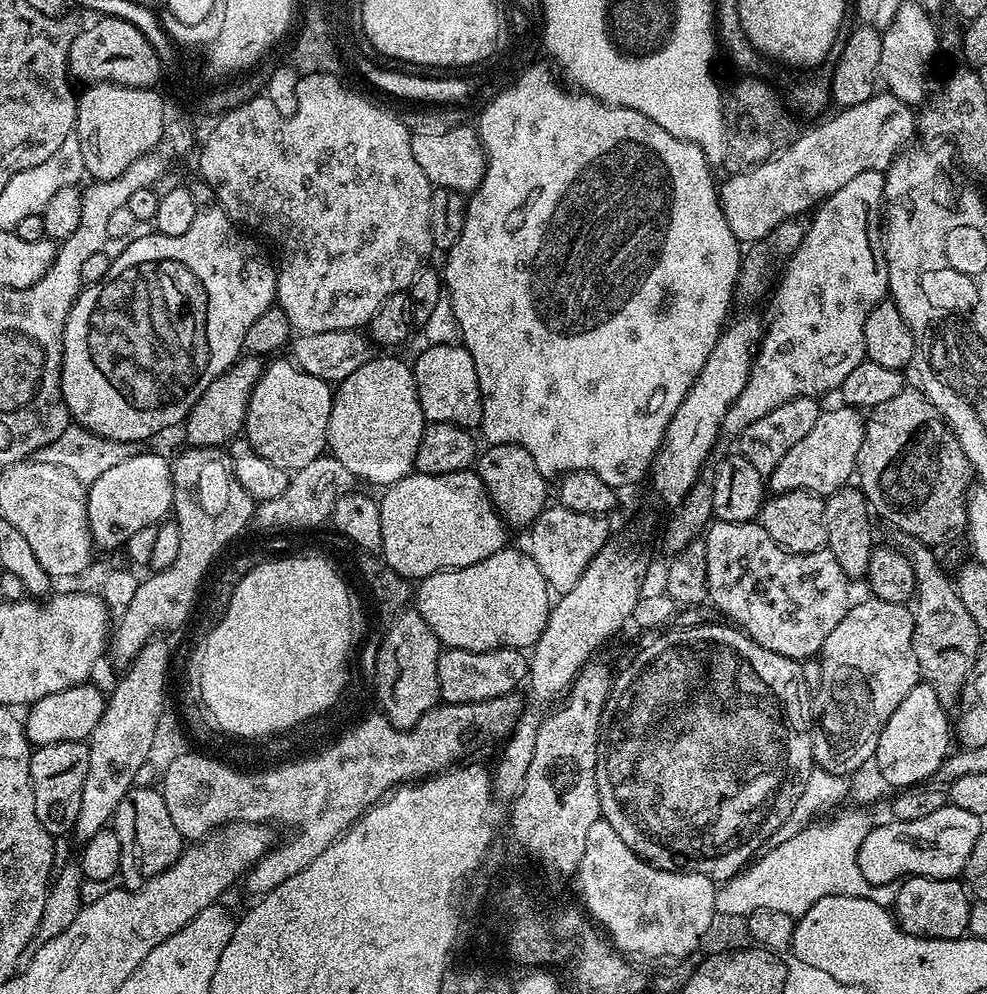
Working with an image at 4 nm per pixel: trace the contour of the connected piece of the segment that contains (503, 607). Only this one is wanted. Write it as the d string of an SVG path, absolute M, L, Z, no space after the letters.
M506 546L498 554L490 554L490 558L482 562L474 562L474 566L462 566L454 570L430 574L427 584L421 589L415 589L415 611L428 617L430 630L434 630L434 634L440 639L444 648L475 652L485 652L495 648L528 650L538 642L539 636L546 630L548 614L553 608L553 601L548 600L550 589L546 578L542 578L542 570L538 570L537 564L534 563L534 558L529 556L527 551L520 549L519 552L512 547Z

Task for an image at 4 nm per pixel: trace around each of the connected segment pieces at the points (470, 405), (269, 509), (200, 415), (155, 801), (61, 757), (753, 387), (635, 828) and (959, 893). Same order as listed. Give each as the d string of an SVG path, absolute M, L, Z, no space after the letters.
M463 343L428 344L425 352L411 365L425 421L434 424L454 424L457 428L475 429L482 418L484 397L478 386L478 370L474 358Z
M331 454L322 455L310 462L310 466L302 466L289 475L286 494L257 503L259 523L268 528L275 528L279 534L287 533L287 528L303 530L309 524L315 525L333 504L333 496L337 496L337 493L351 493L352 484L354 485L354 478L350 470L342 466L342 462L338 462Z
M245 355L225 370L198 398L182 425L187 443L193 448L218 448L227 445L227 440L235 441L243 433L244 419L248 413L250 394L260 380L262 364L255 356Z
M133 786L128 791L128 798L118 806L114 817L114 831L122 846L118 876L123 887L141 888L180 857L182 837L170 818L170 810L166 810L164 794L159 787Z
M58 742L57 744L41 744L33 751L30 758L30 778L34 790L34 814L38 814L38 822L53 836L60 838L73 831L78 822L78 810L82 807L82 786L86 782L86 770L90 767L90 754L87 743Z
M863 172L850 178L850 182L846 182L846 186L842 186L842 190L838 190L833 196L828 196L825 200L820 201L818 207L811 213L812 225L809 223L805 227L801 245L798 246L796 252L787 257L788 265L784 268L784 277L781 278L780 286L776 290L776 297L772 300L772 321L769 324L767 321L766 327L763 329L760 343L752 357L752 369L746 378L746 386L742 386L742 394L738 394L738 398L728 407L728 412L724 415L723 431L725 433L738 434L742 430L746 430L746 426L750 426L750 422L758 422L758 418L762 418L762 414L770 414L770 410L774 410L774 406L782 406L782 402L790 402L799 396L820 398L823 397L823 392L835 393L846 378L846 374L850 374L850 370L854 370L854 366L858 366L865 360L864 327L866 326L866 318L870 314L870 310L874 310L874 306L878 306L880 301L888 296L888 271L882 251L883 207L884 173Z
M701 622L695 626L679 626L680 628L661 631L653 635L656 637L621 672L615 673L600 719L600 753L596 763L600 814L603 820L610 822L610 826L614 826L618 838L622 838L630 850L634 850L656 868L665 868L667 872L697 872L710 877L714 882L723 882L735 876L763 849L774 830L790 818L790 812L806 790L807 779L814 769L814 700L802 678L801 661L774 654L758 646L739 628L724 624Z
M909 876L899 881L894 915L901 930L911 936L921 936L923 940L958 940L967 933L969 907L970 893L959 879L939 880L929 876Z

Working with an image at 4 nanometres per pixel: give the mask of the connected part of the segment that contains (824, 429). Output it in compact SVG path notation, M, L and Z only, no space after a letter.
M839 406L821 411L818 423L802 442L786 453L786 458L778 462L776 469L766 478L766 484L773 493L812 492L815 496L827 498L853 479L856 471L858 450L862 450L865 417L857 409Z

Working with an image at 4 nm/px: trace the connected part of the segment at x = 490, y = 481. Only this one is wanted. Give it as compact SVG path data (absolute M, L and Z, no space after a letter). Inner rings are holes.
M488 444L479 453L474 470L482 478L492 499L492 505L500 513L501 520L509 529L527 529L537 520L550 500L550 484L534 466L534 458L513 444ZM549 484L549 488L548 488ZM548 500L548 501L547 501Z

